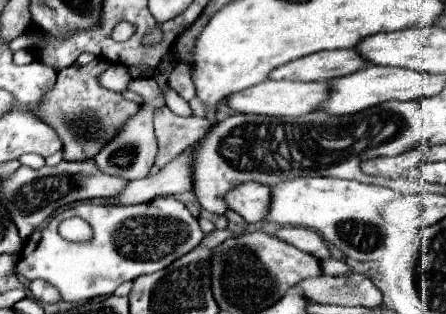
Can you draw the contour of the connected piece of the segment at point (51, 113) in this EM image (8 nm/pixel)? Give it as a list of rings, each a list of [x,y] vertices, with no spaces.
[[[96,57],[86,66],[70,66],[60,70],[54,88],[48,90],[42,102],[32,110],[36,118],[56,130],[64,144],[64,160],[68,162],[94,160],[96,154],[124,128],[126,120],[130,120],[140,110],[140,104],[126,100],[120,92],[112,92],[98,82],[100,74],[109,66],[107,60]]]

